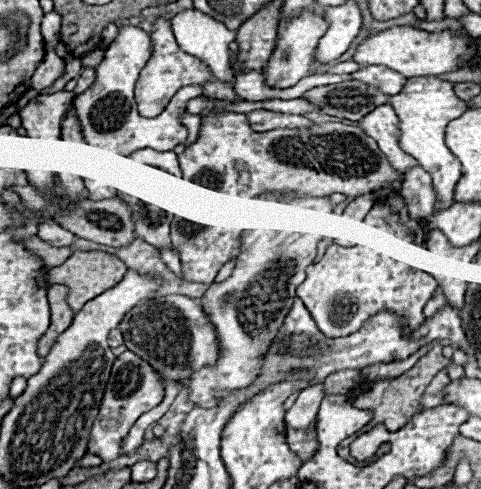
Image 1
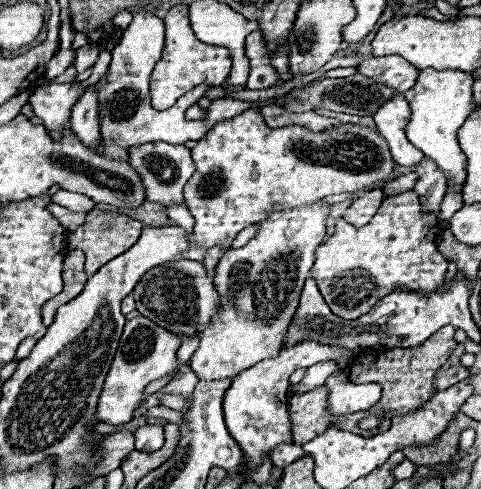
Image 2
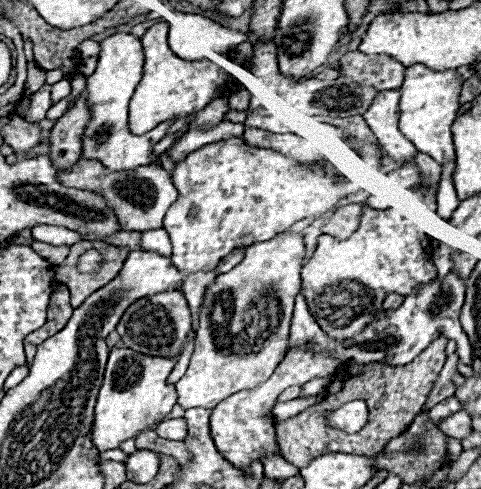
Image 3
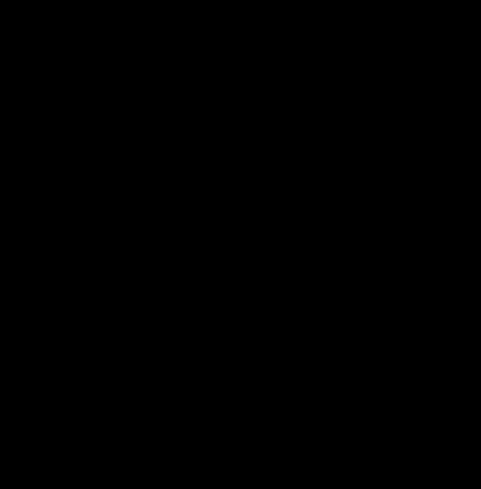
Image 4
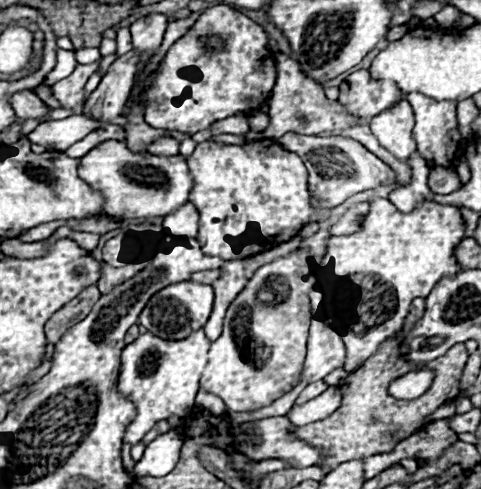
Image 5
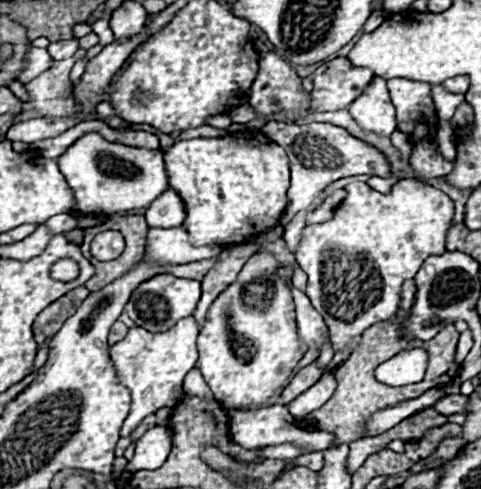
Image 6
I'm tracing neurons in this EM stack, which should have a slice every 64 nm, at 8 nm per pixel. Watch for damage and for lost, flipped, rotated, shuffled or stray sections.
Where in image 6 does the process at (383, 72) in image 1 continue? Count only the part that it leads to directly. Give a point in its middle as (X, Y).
(337, 84)

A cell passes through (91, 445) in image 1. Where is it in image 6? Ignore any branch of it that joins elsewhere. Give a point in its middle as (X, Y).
(152, 365)

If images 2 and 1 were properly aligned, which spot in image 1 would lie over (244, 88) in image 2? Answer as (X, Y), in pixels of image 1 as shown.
(230, 94)

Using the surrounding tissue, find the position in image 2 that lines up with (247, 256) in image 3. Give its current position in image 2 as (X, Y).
(264, 232)

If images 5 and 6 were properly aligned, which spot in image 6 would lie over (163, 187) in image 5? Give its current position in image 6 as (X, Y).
(146, 182)

